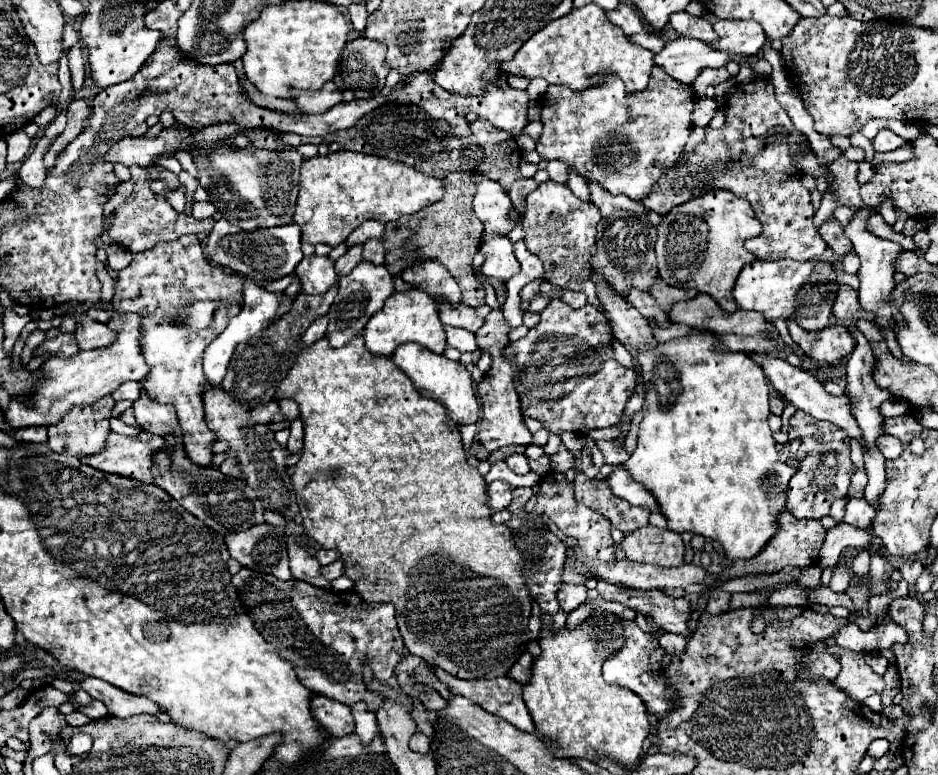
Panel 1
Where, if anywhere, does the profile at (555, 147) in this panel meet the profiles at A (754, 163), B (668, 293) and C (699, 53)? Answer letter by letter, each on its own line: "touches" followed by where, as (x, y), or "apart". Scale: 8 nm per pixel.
A: touches (658, 181)
B: apart
C: touches (671, 75)

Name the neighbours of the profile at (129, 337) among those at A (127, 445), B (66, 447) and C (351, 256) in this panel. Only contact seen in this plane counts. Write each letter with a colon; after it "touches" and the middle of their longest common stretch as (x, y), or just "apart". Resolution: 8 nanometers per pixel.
A: apart
B: touches (78, 406)
C: apart

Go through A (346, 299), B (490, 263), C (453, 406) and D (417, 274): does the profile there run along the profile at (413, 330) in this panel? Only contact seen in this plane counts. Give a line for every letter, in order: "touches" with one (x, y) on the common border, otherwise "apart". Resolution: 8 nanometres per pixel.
A: touches (375, 312)
B: apart
C: touches (416, 343)
D: touches (426, 292)

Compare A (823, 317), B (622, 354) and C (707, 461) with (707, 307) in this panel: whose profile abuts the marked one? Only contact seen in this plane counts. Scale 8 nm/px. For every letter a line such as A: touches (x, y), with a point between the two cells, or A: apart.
A: touches (759, 313)
B: apart
C: touches (708, 330)

